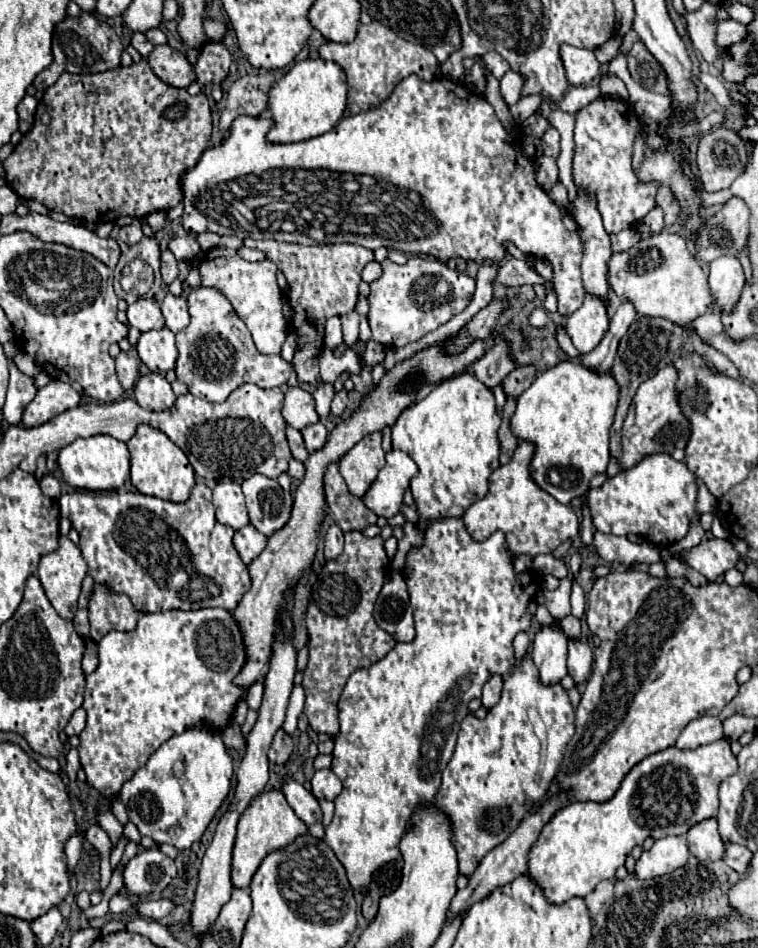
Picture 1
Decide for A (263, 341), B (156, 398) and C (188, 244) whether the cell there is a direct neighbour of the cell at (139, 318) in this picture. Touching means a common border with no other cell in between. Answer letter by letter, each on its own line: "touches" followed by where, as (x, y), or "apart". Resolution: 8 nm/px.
A: apart
B: apart
C: apart

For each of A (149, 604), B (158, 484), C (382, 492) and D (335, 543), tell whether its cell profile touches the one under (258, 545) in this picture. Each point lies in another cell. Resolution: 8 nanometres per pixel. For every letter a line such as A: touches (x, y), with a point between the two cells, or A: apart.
A: touches (237, 550)
B: apart
C: apart
D: apart

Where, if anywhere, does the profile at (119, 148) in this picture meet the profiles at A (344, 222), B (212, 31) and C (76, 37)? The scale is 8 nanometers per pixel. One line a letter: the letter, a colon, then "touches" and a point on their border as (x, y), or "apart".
A: touches (188, 170)
B: apart
C: touches (81, 73)

